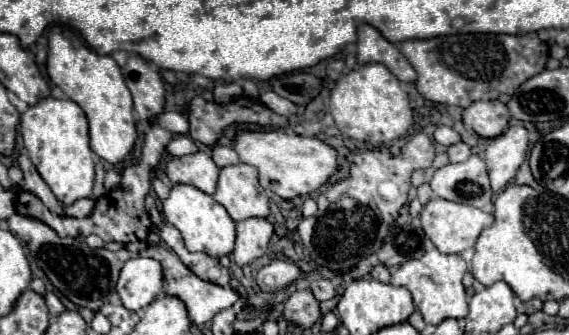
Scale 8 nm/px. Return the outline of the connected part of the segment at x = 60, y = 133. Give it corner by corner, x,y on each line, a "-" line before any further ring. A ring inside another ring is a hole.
45,98
43,102
31,106
23,116
21,116
21,136
23,144
27,150
29,160
41,174
41,178
47,182
55,198
63,206
71,206
79,198
89,198
93,190
93,180
95,180
95,160
93,152
89,148
89,126
87,126
87,116
85,112
71,100
55,100
55,98

